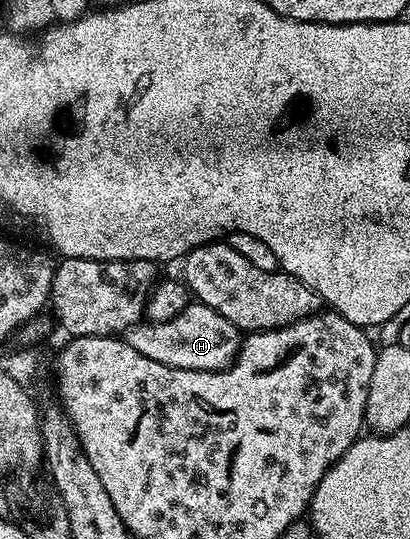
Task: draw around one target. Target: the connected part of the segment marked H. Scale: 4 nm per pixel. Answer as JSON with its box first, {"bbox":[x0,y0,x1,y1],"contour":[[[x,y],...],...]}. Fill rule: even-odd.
{"bbox":[124,302,244,372],"contour":[[[191,302],[187,308],[180,310],[180,314],[176,314],[176,318],[168,322],[133,324],[125,332],[124,339],[128,346],[132,346],[132,350],[144,354],[144,358],[152,358],[152,362],[180,370],[219,372],[238,357],[244,336],[236,326],[232,326],[232,322],[228,322],[228,318],[216,314],[216,310]]]}

